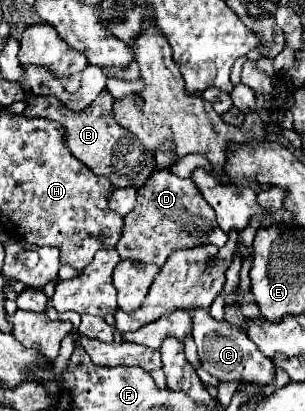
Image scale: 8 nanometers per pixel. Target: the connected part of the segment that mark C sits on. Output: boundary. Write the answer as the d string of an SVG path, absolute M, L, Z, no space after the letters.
M192 310L192 338L198 346L198 358L202 368L214 374L222 382L250 382L260 388L274 382L274 362L264 358L256 346L252 346L250 338L230 326L228 322L216 322L208 316L208 310Z

